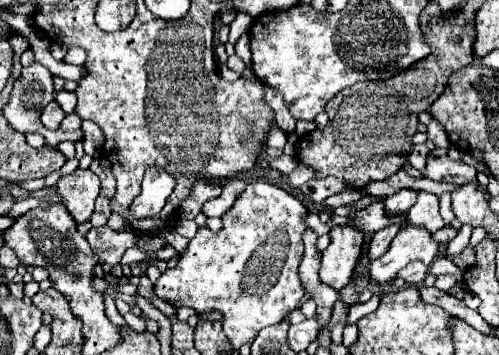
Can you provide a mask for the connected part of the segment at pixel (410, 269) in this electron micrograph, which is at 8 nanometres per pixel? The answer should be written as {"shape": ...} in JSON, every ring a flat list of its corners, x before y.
{"shape":[[413,261,411,265,403,267,403,269,397,273,397,277,405,279,405,283,409,283,409,285,419,285,419,283,423,283,425,275,427,275,427,265,423,265,421,261]]}

